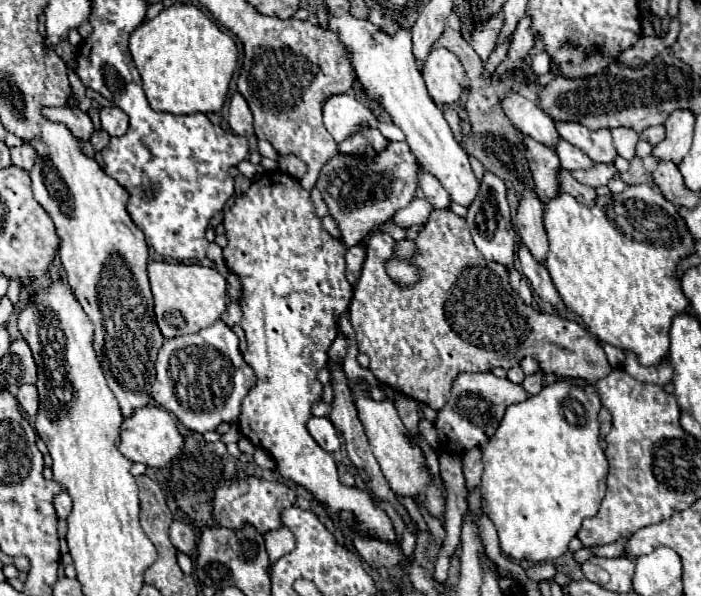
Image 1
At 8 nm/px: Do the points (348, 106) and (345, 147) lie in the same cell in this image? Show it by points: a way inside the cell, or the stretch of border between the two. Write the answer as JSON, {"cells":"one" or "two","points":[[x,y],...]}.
{"cells":"two","points":[[338,144],[352,137],[352,134],[359,134],[362,130],[369,127],[371,129],[378,129],[383,134],[383,137],[388,139],[388,142]]}

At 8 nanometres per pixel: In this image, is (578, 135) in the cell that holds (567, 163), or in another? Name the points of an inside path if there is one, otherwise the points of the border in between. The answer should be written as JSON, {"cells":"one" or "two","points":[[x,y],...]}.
{"cells":"two","points":[[560,138],[578,147],[594,162]]}

